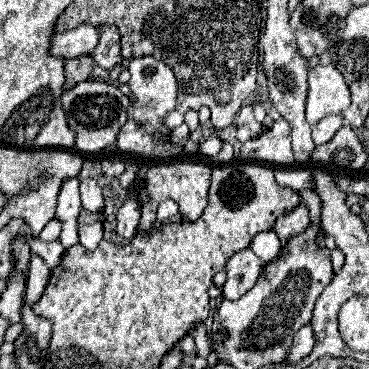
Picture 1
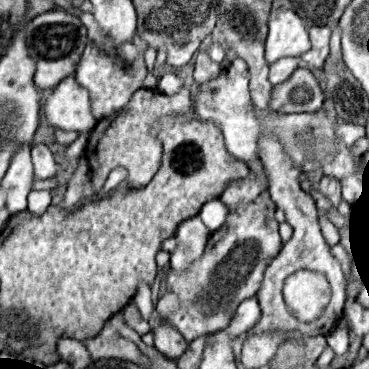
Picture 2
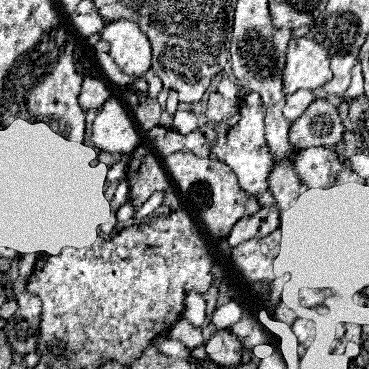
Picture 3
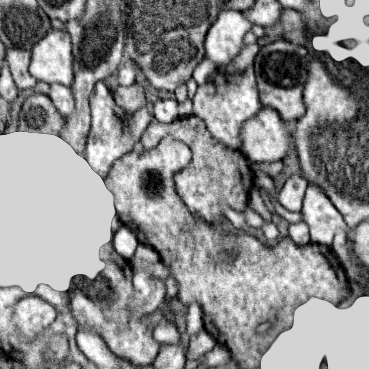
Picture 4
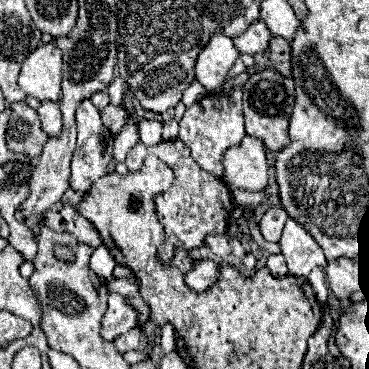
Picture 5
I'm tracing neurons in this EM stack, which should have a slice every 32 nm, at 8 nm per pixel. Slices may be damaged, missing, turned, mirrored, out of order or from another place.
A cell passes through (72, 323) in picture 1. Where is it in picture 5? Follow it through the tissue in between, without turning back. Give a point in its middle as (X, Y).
(237, 335)

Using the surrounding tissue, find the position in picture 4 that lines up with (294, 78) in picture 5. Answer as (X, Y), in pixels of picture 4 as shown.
(304, 47)

